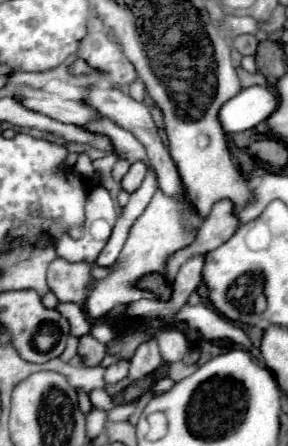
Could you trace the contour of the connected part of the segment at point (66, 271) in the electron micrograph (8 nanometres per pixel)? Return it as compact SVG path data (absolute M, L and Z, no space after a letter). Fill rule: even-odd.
M56 258L48 266L48 288L58 296L60 302L76 302L85 309L86 288L90 282L90 266L70 264L62 258Z

